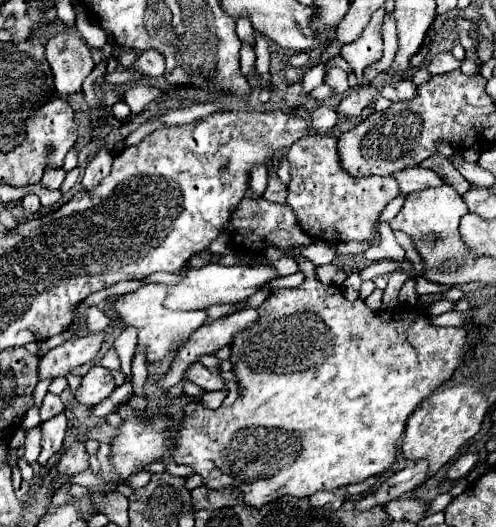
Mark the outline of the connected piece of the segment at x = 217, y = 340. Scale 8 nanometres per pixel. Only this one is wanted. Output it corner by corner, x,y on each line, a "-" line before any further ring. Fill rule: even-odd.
245,308
245,310
239,310
235,314
223,316
211,324
205,324
203,328
197,328
191,334
191,338
179,348
175,362
171,364
169,372
161,378
159,384
165,390
169,390
173,384
177,384
185,376
185,370
191,364
199,362
199,358
203,354
215,354
223,346
231,346
233,338
239,332
247,330
257,320
259,320
259,308

